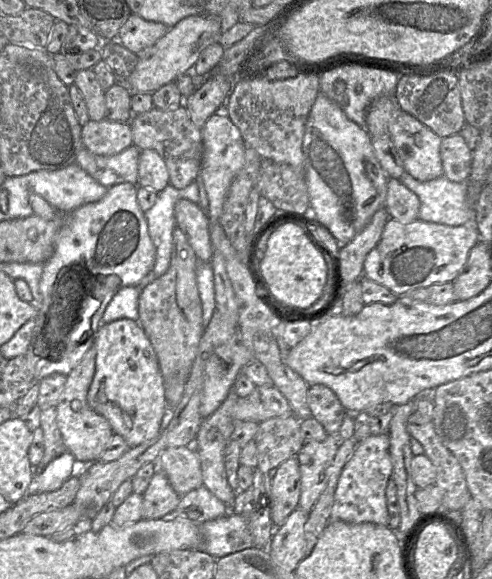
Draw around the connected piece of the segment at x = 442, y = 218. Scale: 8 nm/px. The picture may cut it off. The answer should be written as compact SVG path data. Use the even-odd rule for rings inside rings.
M406 171L398 180L418 197L418 219L447 226L475 221L475 208L468 204L466 182L453 182L444 175L421 182Z

